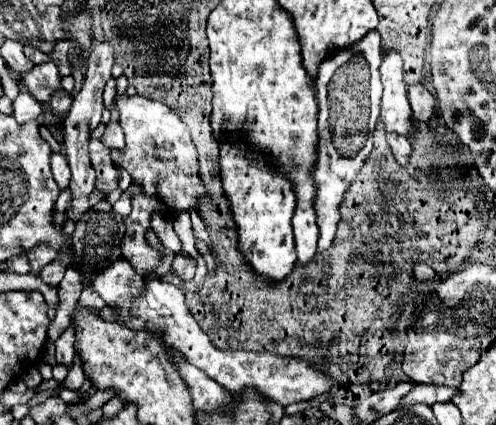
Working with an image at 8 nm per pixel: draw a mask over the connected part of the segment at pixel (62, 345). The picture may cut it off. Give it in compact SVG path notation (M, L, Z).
M68 327L54 345L56 345L56 361L60 365L64 365L64 367L72 367L74 357L76 357L76 351L74 351L74 327Z

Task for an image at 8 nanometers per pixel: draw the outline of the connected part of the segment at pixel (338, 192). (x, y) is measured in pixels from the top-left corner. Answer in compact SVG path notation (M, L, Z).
M376 29L370 35L364 35L360 43L346 47L344 51L332 51L324 63L318 67L318 75L314 79L316 99L318 99L318 159L310 171L312 181L316 185L314 211L318 217L318 251L326 251L336 235L336 227L340 221L340 205L344 201L344 193L350 189L354 177L364 167L370 151L374 149L374 125L380 115L380 67L382 61L382 45L380 33Z

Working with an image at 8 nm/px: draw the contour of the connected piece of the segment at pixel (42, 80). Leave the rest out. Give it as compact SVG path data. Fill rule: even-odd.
M52 61L32 65L32 69L20 73L20 83L28 89L30 95L34 95L36 101L46 103L50 95L60 89L60 75Z

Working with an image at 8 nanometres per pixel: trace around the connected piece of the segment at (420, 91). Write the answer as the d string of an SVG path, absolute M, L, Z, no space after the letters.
M420 83L408 85L408 101L410 101L410 107L412 107L412 121L424 123L432 117L434 97L424 85L420 85Z

